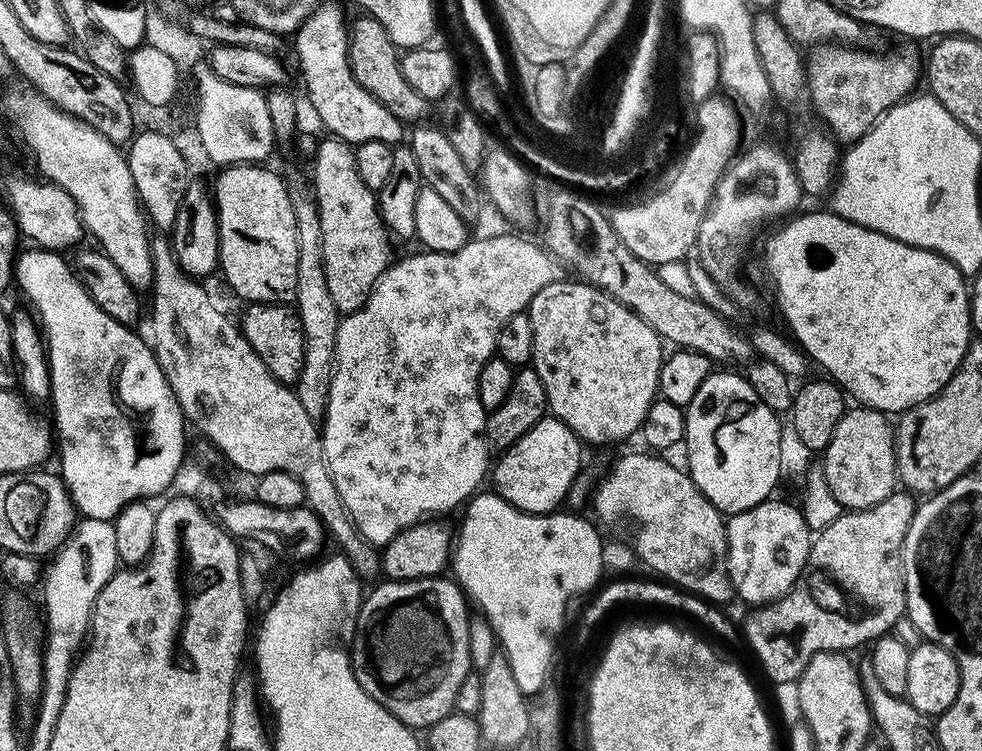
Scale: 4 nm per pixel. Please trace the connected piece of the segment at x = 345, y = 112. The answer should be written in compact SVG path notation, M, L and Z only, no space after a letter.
M324 3L317 5L311 15L297 28L294 39L296 39L294 48L304 78L308 100L319 120L330 131L327 133L353 146L366 141L386 142L396 146L403 141L406 134L406 130L405 132L403 130L405 128L403 121L394 118L394 114L390 113L390 110L386 110L386 106L383 106L382 102L378 102L369 91L365 90L356 80L352 68L349 66L348 41L350 32L348 22L345 22L344 14L340 7Z

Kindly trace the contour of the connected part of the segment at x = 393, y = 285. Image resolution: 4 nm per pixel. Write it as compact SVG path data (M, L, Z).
M492 236L489 240L472 238L462 244L456 252L420 250L417 256L408 256L405 260L397 259L380 275L361 308L347 313L339 321L332 381L329 384L328 401L322 419L324 456L330 478L333 479L338 497L342 500L342 506L366 543L383 546L410 526L429 518L440 518L443 512L452 512L456 507L459 509L477 495L481 487L479 484L489 475L490 449L484 440L484 427L488 417L478 398L478 374L484 363L497 351L498 341L504 332L504 323L519 312L521 315L534 298L534 294L538 294L538 290L542 290L547 284L553 284L562 276L561 262L552 256L547 248L533 240L527 240L524 236Z

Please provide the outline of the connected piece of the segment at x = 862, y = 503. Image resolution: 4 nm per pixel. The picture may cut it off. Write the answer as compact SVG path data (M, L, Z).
M852 407L834 426L834 434L822 453L826 483L844 510L874 506L892 495L898 484L896 438L889 417L874 408Z

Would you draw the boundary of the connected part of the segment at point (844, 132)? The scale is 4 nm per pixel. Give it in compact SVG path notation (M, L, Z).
M824 42L811 49L812 57L806 60L806 88L821 118L829 124L831 135L840 142L855 142L861 140L889 108L917 91L916 83L922 80L922 60L912 48L880 53L840 47L844 46Z

